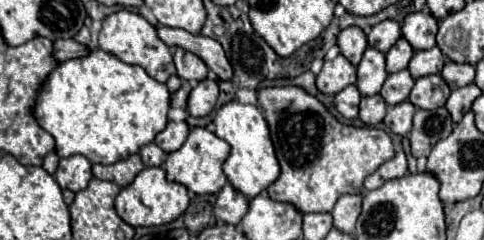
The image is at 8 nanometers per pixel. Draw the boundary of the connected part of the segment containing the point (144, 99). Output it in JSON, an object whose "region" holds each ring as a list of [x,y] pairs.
{"region":[[[97,48],[91,50],[85,58],[65,60],[57,64],[57,68],[49,74],[39,92],[33,114],[39,126],[55,138],[57,156],[67,158],[73,154],[81,154],[93,164],[115,164],[117,160],[125,160],[125,156],[133,156],[145,144],[153,142],[153,138],[167,124],[167,110],[169,92],[165,84],[153,80],[141,66],[125,64],[113,54],[107,54]]]}

